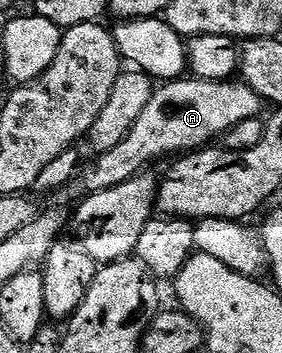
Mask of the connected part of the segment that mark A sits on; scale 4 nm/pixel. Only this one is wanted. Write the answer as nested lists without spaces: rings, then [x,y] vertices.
[[[180,77],[164,82],[152,90],[149,105],[145,105],[141,117],[137,117],[125,141],[121,141],[109,151],[102,152],[96,163],[91,163],[88,167],[86,164],[74,180],[73,188],[75,187],[79,197],[113,189],[150,168],[147,166],[154,159],[163,159],[166,155],[174,156],[176,153],[194,152],[218,140],[233,125],[260,118],[264,114],[263,107],[265,108],[265,100],[262,96],[242,81],[218,83],[194,77]]]

